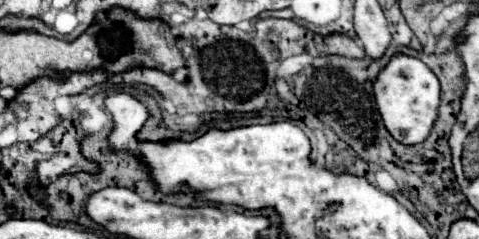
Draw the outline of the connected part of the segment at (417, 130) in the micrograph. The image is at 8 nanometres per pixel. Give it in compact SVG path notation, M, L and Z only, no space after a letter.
M395 53L391 61L381 69L373 83L377 109L383 117L387 131L403 145L415 145L427 139L439 107L439 79L417 57Z

